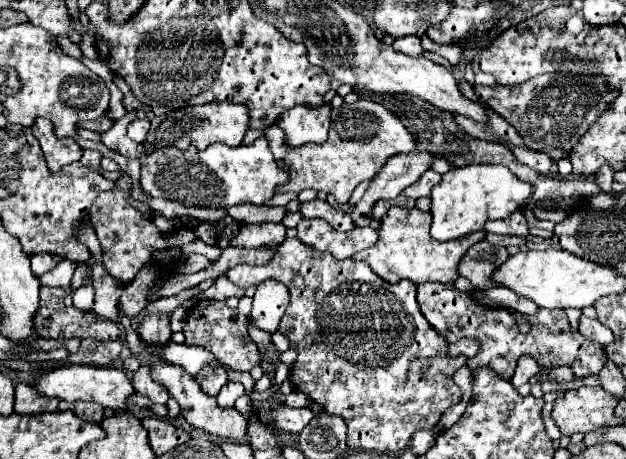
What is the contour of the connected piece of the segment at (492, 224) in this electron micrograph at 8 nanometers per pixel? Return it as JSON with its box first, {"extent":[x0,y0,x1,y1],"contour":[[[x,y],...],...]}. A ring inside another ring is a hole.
{"extent":[484,210,538,242],"contour":[[[522,210],[514,212],[514,214],[512,214],[510,218],[506,218],[506,220],[488,220],[486,226],[484,226],[484,230],[490,232],[490,234],[514,234],[514,236],[520,236],[520,238],[524,238],[524,240],[528,240],[528,242],[538,240],[538,238],[534,238],[532,234],[528,234],[526,216],[524,216]]]}

